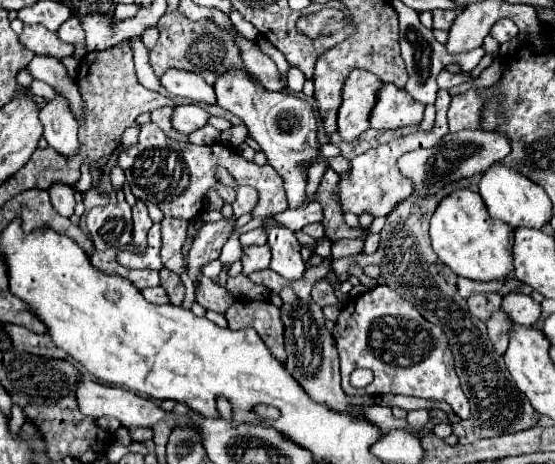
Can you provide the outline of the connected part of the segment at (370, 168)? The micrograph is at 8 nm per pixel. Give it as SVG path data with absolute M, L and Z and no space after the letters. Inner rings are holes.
M446 89L438 91L436 103L434 103L436 105L436 125L434 125L434 129L430 133L410 133L406 137L394 139L392 143L380 145L376 149L368 149L366 153L354 157L350 175L340 179L340 203L342 203L344 211L352 211L356 215L360 215L364 211L370 211L374 217L382 217L382 215L388 215L390 211L394 211L396 205L400 205L400 201L404 201L406 197L412 195L412 185L410 185L408 179L404 179L400 175L396 161L398 161L400 155L404 155L408 151L436 145L448 133L446 111L448 111L450 99L452 97L450 97L450 93Z

